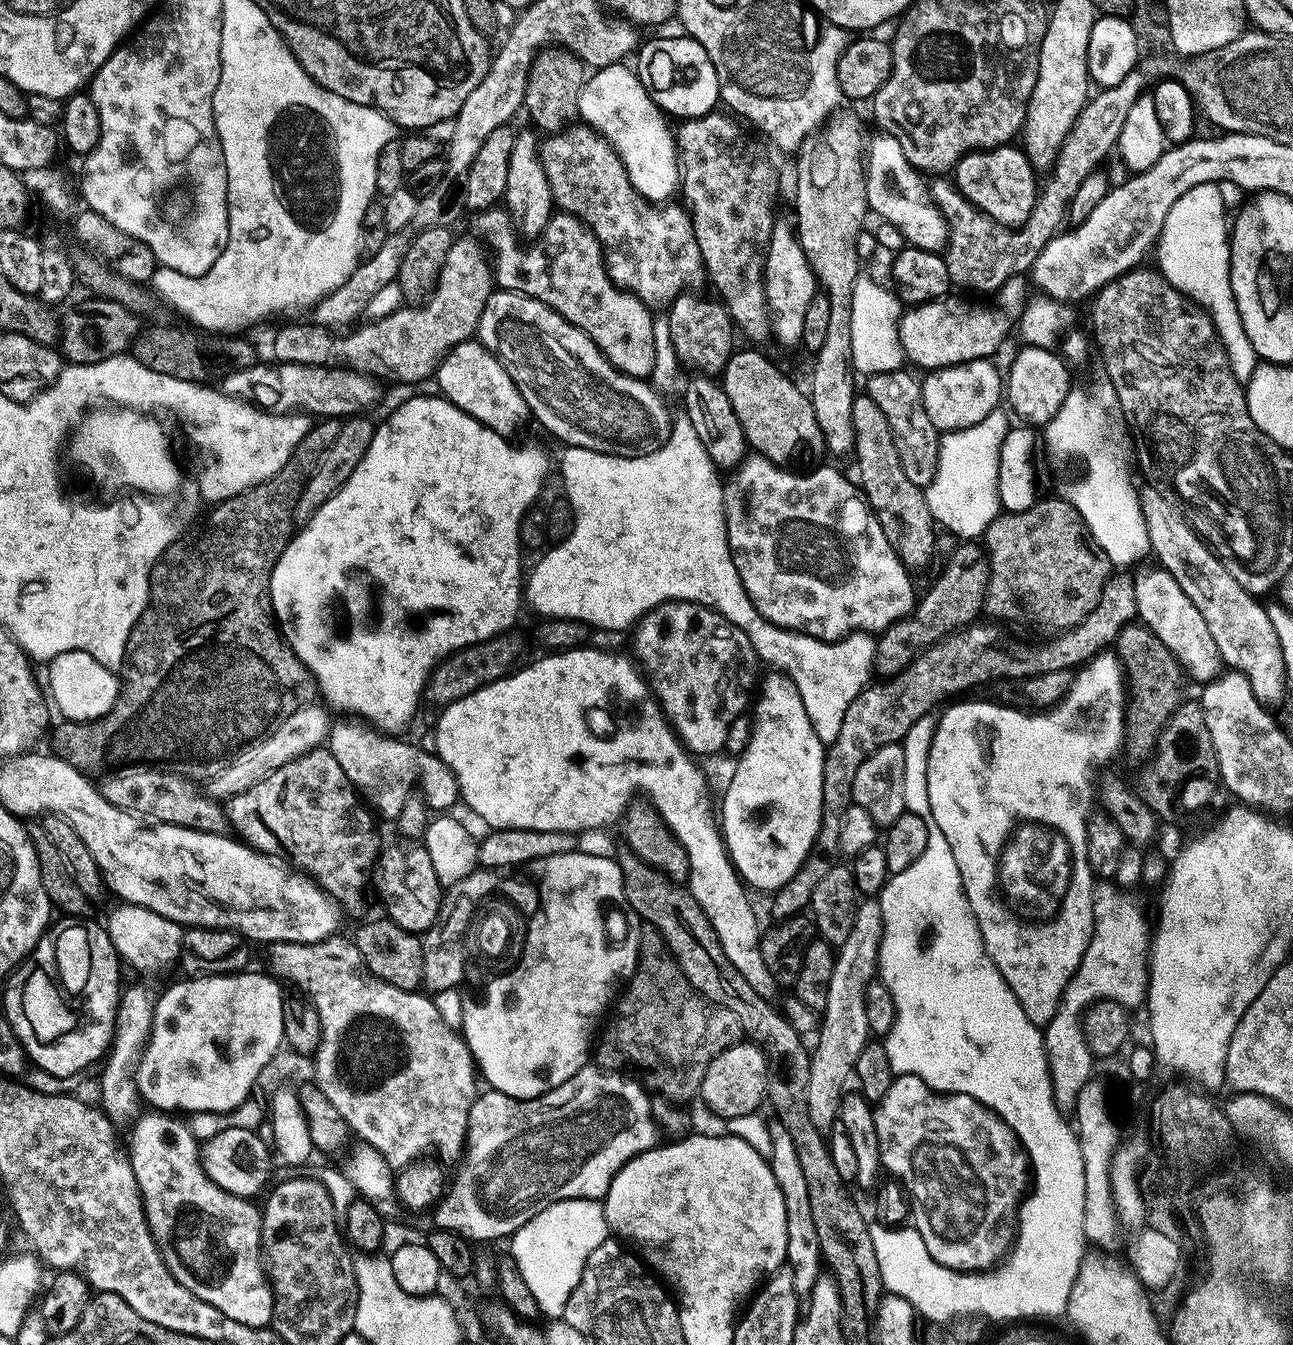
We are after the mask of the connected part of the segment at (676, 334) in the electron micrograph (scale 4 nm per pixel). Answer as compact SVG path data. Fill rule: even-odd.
M691 295L679 296L667 309L666 319L670 326L670 342L674 344L677 360L685 369L693 368L693 373L716 378L723 373L726 362L734 351L732 318L723 303L715 299L714 301L699 300L698 297Z

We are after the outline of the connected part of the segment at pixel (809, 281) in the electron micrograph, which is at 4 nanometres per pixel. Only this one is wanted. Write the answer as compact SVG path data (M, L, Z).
M780 222L773 223L772 239L766 245L768 257L762 260L762 279L764 282L764 298L768 305L770 332L784 348L799 345L804 338L802 325L806 322L806 306L818 294L816 275L806 262L806 254L802 250L796 233Z

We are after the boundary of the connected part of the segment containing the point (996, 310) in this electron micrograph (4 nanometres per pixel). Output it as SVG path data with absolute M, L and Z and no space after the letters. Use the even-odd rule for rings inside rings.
M1024 276L1006 281L994 294L992 305L971 304L949 294L929 304L909 307L900 317L900 345L904 347L907 363L917 364L923 370L945 368L951 364L965 364L971 360L995 357L1008 335L1019 325L1024 305L1030 298L1029 283Z

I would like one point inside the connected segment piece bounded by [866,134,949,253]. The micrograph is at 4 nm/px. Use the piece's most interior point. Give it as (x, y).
(895, 188)

